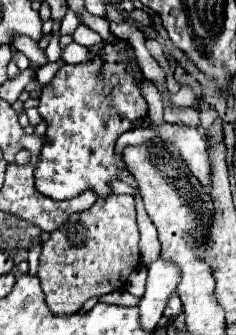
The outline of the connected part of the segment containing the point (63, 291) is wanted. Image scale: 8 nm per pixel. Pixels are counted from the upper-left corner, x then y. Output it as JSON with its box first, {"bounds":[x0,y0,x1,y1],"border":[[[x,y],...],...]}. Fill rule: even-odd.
{"bounds":[39,194,139,316],"border":[[[111,194],[105,200],[97,200],[89,210],[73,214],[43,242],[39,280],[45,292],[45,304],[57,316],[79,312],[89,298],[101,298],[125,288],[129,274],[139,266],[139,256],[133,196]]]}

